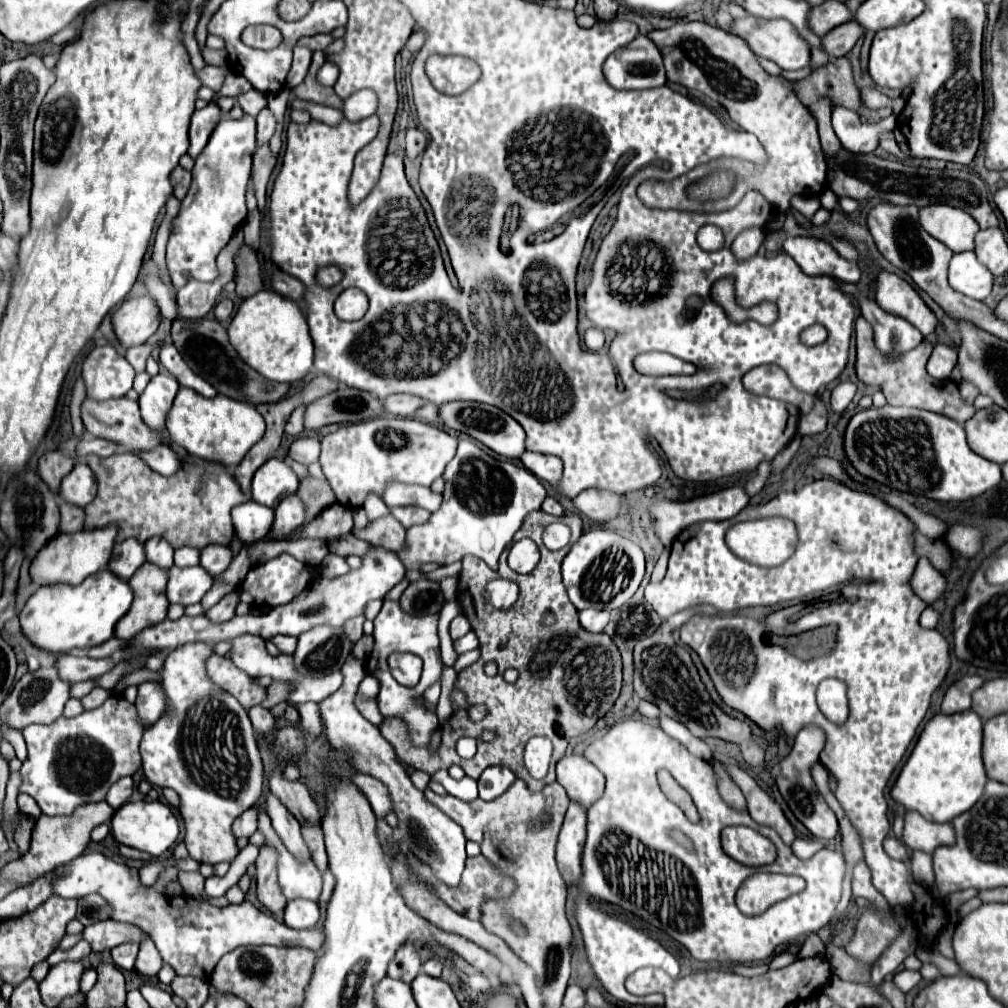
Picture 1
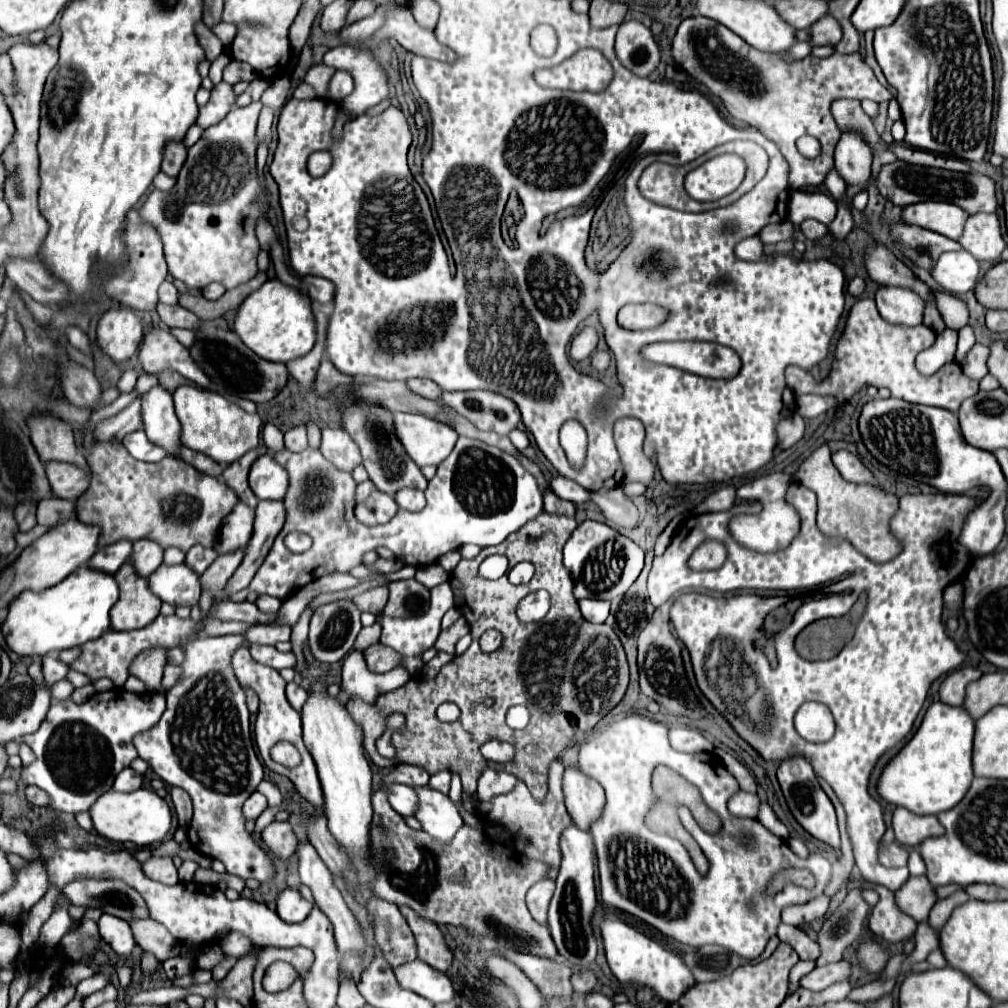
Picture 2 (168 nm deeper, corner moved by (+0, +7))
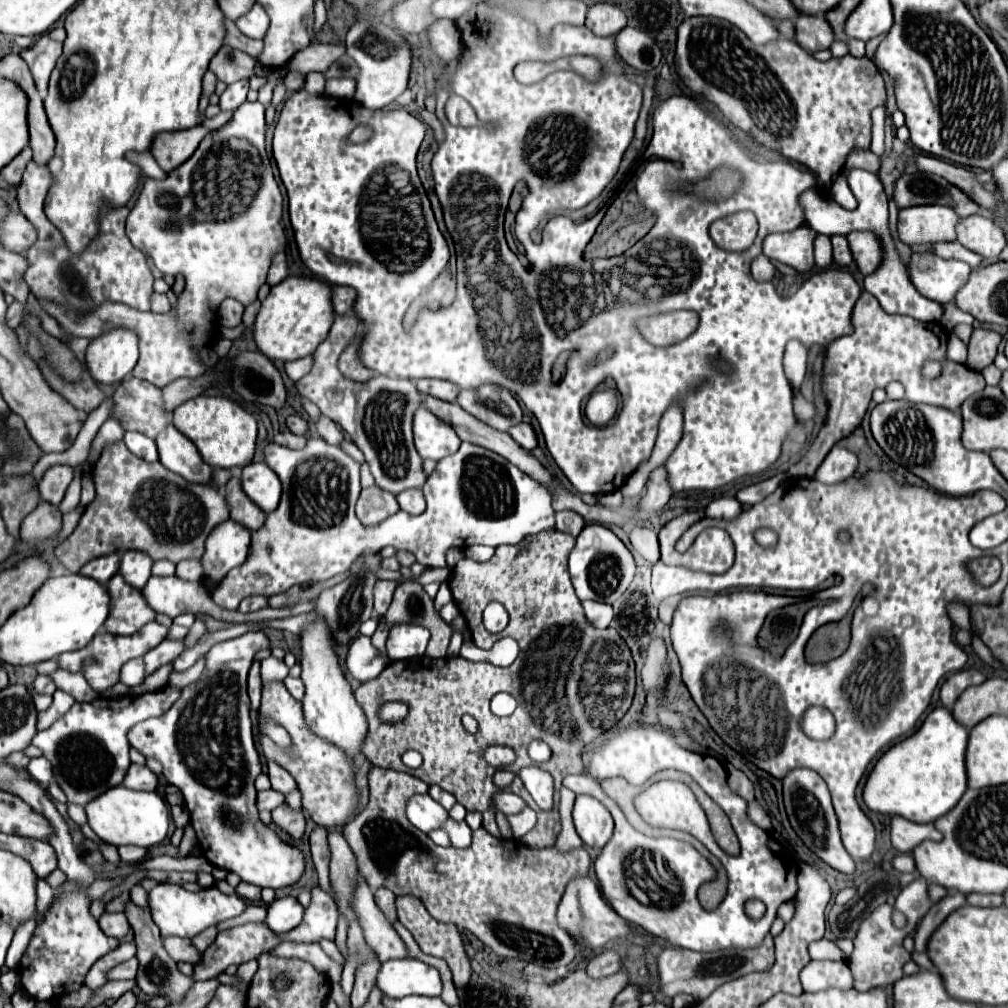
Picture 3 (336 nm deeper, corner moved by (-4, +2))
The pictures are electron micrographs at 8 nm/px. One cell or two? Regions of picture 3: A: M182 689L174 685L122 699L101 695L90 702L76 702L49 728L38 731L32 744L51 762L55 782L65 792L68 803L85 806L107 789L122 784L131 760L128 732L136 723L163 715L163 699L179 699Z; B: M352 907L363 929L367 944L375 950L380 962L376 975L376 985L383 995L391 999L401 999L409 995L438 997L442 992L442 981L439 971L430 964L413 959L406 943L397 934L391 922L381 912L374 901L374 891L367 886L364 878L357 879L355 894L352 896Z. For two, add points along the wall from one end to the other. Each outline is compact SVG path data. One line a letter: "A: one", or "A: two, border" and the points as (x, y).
A: one
B: two, border (410, 957), (395, 959), (380, 962)

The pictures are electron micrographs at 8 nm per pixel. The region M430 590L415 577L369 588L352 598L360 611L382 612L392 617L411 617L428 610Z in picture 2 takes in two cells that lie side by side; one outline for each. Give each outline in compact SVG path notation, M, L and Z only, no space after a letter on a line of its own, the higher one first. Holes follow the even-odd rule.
M415 577L388 584L389 601L381 612L392 617L411 617L428 610L430 590Z
M375 586L369 588L359 596L352 598L353 604L360 611L381 612L385 609L387 601L389 601L389 589L387 586Z

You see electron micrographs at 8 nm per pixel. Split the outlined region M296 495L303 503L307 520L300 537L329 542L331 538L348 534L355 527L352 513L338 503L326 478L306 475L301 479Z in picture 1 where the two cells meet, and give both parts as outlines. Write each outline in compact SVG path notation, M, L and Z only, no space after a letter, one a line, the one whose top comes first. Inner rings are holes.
M310 474L301 479L296 495L299 496L306 510L307 521L315 520L327 508L338 502L326 478L318 478Z
M337 502L322 512L315 520L307 521L303 525L300 537L329 542L331 538L348 534L354 527L353 516L349 508Z

